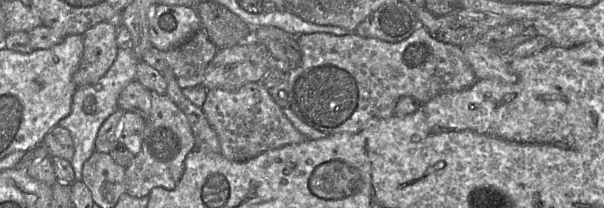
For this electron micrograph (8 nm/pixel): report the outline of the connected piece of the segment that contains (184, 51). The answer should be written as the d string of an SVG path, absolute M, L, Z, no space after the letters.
M201 27L190 39L171 50L161 51L152 46L144 52L141 61L160 73L172 70L178 85L185 89L202 86L206 69L218 50Z

